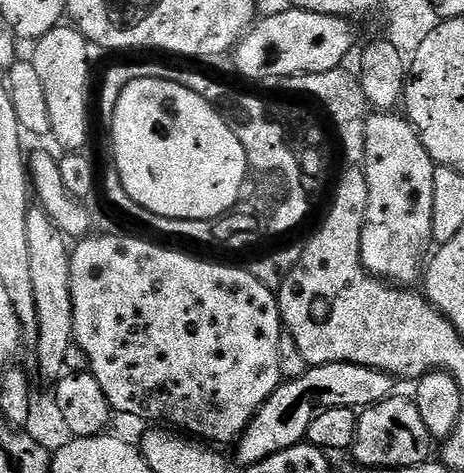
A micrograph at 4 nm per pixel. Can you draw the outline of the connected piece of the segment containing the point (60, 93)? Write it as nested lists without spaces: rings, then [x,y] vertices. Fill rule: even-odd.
[[[60,25],[49,29],[34,40],[35,52],[29,62],[45,88],[49,104],[50,138],[56,139],[67,153],[79,153],[87,143],[87,130],[91,127],[91,51],[87,39],[74,25]]]

